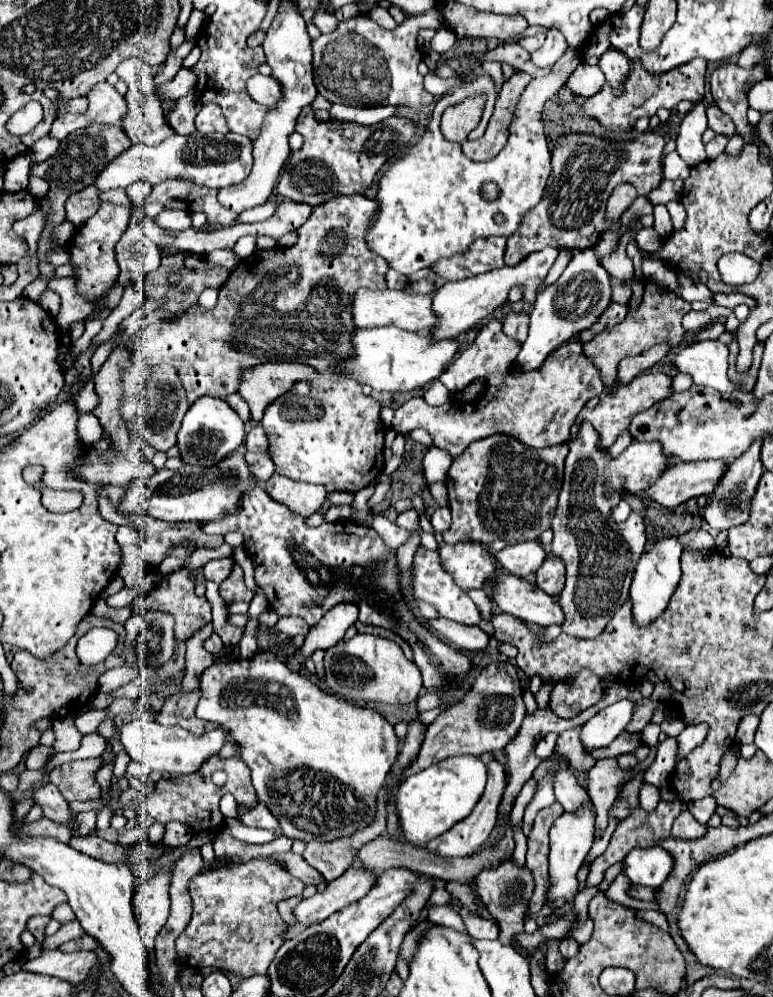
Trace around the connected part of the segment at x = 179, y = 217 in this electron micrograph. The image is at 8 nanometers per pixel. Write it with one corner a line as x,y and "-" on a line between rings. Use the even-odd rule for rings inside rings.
162,209
160,215
154,219
158,225
162,225
162,229
174,229
174,231
184,231
184,229
190,229
192,227
192,221
190,221
190,215
186,211
180,211
180,209
-
164,215
164,219
170,219
170,223
164,223
160,221
160,217

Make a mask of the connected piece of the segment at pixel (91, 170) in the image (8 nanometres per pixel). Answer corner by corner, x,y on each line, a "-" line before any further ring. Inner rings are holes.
88,125
84,129
74,131
72,135
68,135
68,139
60,141
60,149
56,151
56,155
52,155
48,161
40,163
40,165
32,165
30,173
38,175
42,179
46,179
50,183
50,191
48,191
48,205
50,205
50,213
44,225
44,231
40,235
38,241
38,271
40,275
24,287
22,295
38,301
40,293
48,287
48,281
54,277
54,265
46,261
46,255
56,249
56,239
54,239
54,229
56,225
66,221
66,211
64,211
64,203
72,193
82,191
88,185
94,185
98,173
104,171
104,167
108,167
120,153
124,153
130,147
130,139
128,135
122,131
120,125

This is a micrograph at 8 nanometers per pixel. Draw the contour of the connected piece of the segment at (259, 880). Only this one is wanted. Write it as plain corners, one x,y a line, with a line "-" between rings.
264,857
246,861
240,865
232,865
232,867
214,867
198,873
196,877
190,879
190,885
188,885
192,903
194,903
194,913
184,933
176,939
176,953
180,963
192,969
216,967
220,971
236,973
244,979
258,973
266,973
270,963
274,961
278,947
284,945
286,933
288,933
288,927
282,921
276,905
282,899
294,897
294,893
302,893
304,887
306,885
300,879
296,879
286,869
284,863
276,859
264,859

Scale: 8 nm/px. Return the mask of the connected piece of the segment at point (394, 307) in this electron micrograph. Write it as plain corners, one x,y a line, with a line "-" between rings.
356,291
354,297
354,319
356,325
362,329
374,329
374,327
386,327
396,325
406,331
416,333
428,333
432,331
436,319
436,313
432,311
432,295
412,295
406,291

